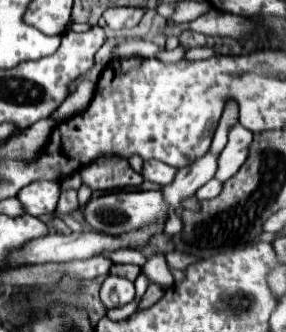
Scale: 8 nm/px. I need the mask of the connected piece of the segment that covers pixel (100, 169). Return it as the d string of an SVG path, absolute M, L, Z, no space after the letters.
M120 157L90 163L90 167L86 165L86 169L82 169L80 175L82 185L88 185L92 191L112 191L142 185L142 177Z

